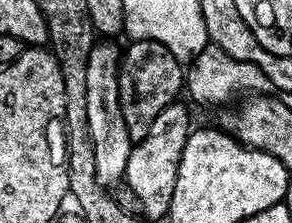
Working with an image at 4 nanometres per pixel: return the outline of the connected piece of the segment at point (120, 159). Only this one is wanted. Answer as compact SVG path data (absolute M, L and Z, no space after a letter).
M111 40L96 41L94 48L89 52L85 79L85 116L89 120L89 136L93 136L93 157L97 164L97 180L106 188L113 188L124 181L129 152L133 145L129 136L129 128L125 128L125 116L121 116L121 96L119 95L119 64L121 61L120 47L115 47Z

